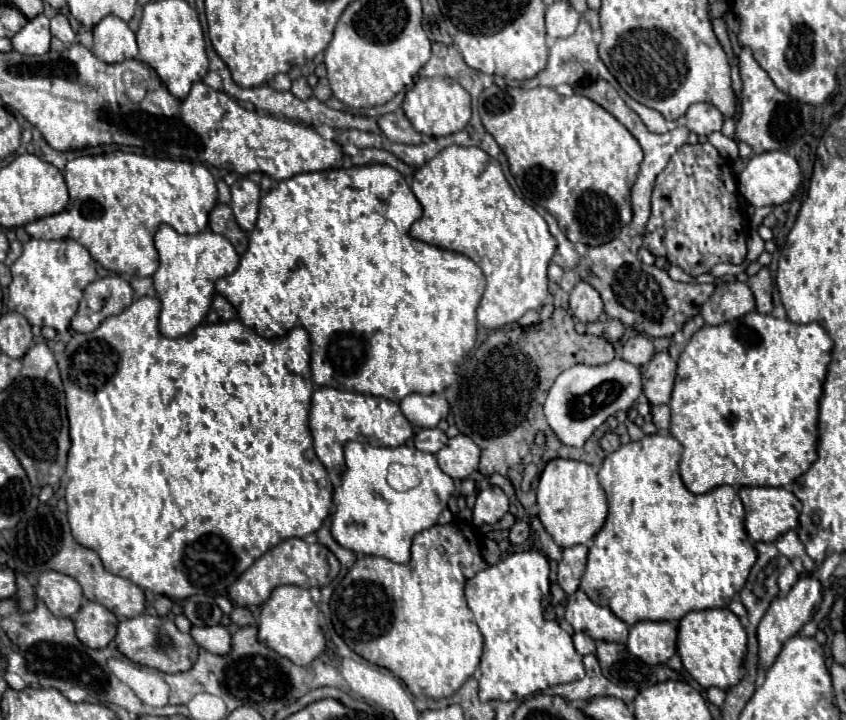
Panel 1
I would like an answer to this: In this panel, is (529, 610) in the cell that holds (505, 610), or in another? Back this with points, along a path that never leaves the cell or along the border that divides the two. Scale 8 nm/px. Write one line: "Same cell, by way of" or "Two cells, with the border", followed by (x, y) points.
Same cell, by way of (517, 614)

